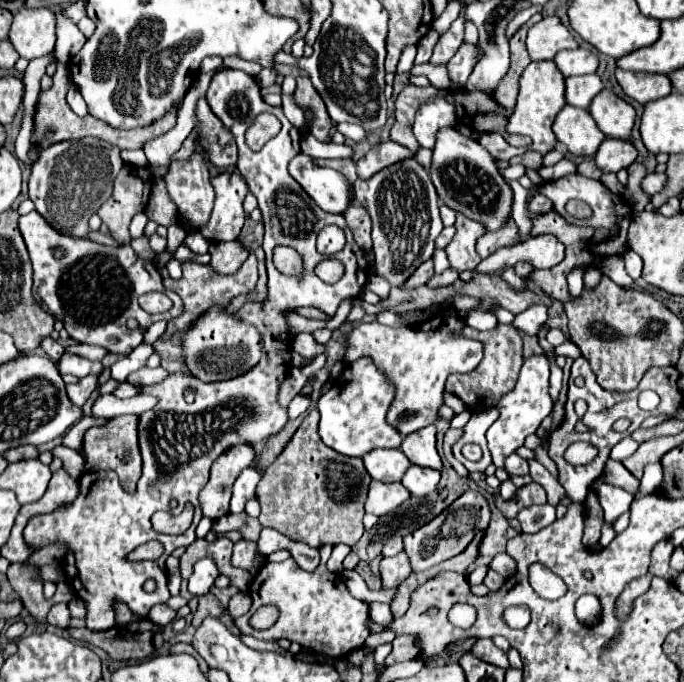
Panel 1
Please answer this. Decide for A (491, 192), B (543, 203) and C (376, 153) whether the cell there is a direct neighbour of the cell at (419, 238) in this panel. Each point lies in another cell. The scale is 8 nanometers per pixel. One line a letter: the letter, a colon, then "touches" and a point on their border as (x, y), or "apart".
A: touches (434, 187)
B: apart
C: touches (384, 168)

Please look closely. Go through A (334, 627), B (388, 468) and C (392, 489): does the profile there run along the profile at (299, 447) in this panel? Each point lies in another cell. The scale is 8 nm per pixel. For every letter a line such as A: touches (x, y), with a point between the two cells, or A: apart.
A: touches (326, 544)
B: touches (365, 468)
C: touches (366, 496)

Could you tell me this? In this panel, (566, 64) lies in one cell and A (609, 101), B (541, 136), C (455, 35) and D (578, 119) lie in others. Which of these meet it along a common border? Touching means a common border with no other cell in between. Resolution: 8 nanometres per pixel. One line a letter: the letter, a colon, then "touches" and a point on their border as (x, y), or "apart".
A: apart
B: touches (558, 68)
C: apart
D: apart

